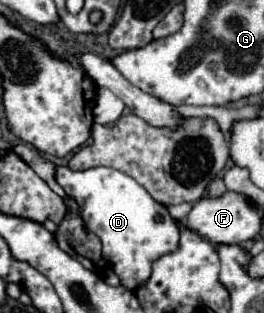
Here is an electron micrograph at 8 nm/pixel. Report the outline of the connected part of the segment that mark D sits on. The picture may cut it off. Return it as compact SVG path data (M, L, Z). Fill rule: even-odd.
M58 166L56 180L68 196L76 198L86 226L102 240L102 254L106 262L112 266L116 276L122 280L122 286L126 286L128 290L134 292L136 288L146 284L152 274L152 264L164 254L178 250L178 222L170 216L164 204L156 202L148 194L148 190L144 190L144 186L140 186L128 174L106 166L84 172L74 172L66 166ZM158 214L164 218L162 222L156 220Z

